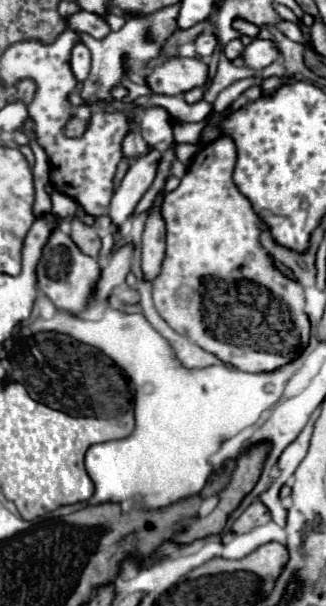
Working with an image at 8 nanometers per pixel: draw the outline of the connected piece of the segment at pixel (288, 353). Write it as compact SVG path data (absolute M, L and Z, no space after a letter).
M221 134L217 140L197 150L181 184L163 196L161 218L167 230L167 256L163 260L161 276L153 280L153 302L157 312L171 328L175 328L175 332L187 336L219 360L245 372L271 372L273 368L295 360L301 346L309 342L305 296L303 286L297 280L283 276L275 266L275 258L261 246L259 236L263 220L231 180L235 160L237 148L233 138Z

